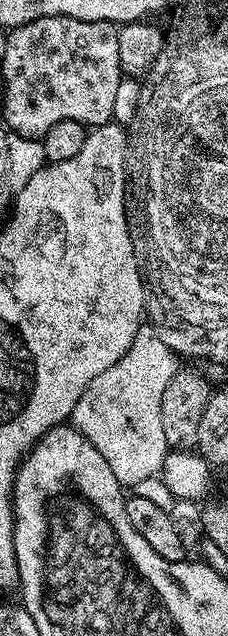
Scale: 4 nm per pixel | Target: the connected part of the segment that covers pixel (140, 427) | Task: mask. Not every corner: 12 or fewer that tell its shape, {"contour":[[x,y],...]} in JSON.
{"contour":[[154,323],[70,423],[134,486],[168,454],[161,394],[181,364]]}

